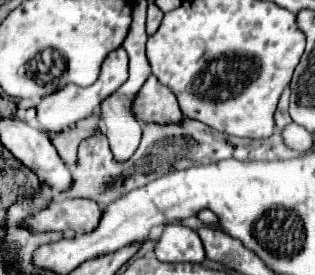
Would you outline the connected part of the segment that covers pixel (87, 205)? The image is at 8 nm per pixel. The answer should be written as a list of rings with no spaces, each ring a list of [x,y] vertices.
[[[60,199],[48,209],[26,219],[26,225],[34,231],[66,231],[92,233],[100,223],[102,207],[94,199]]]

